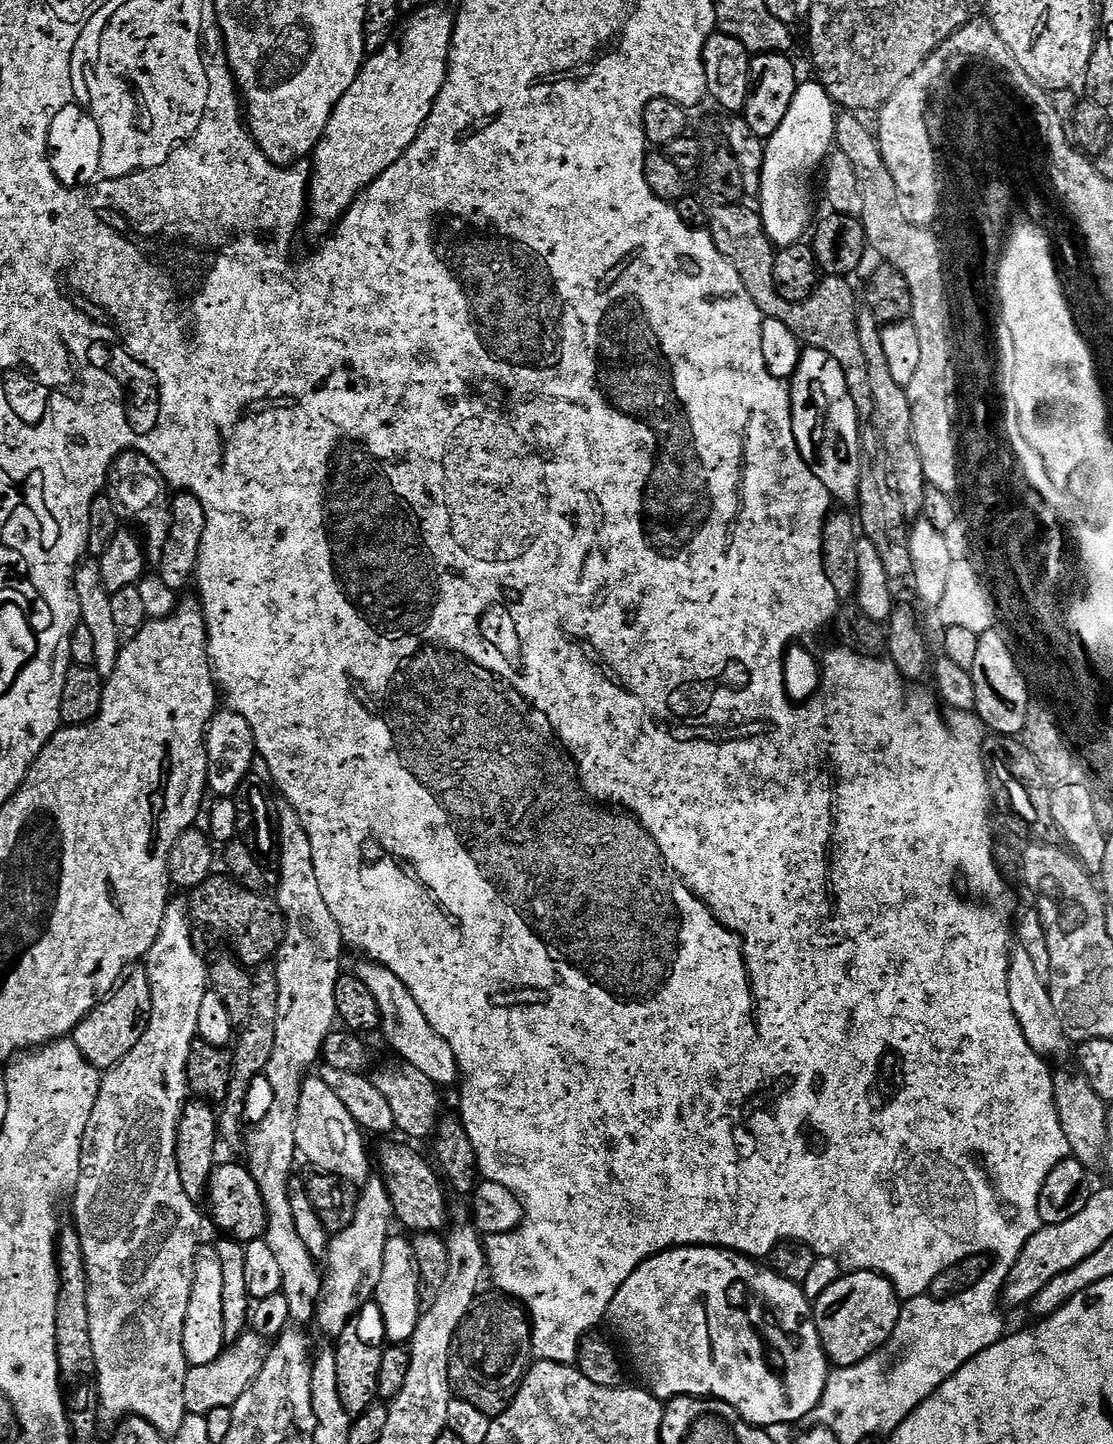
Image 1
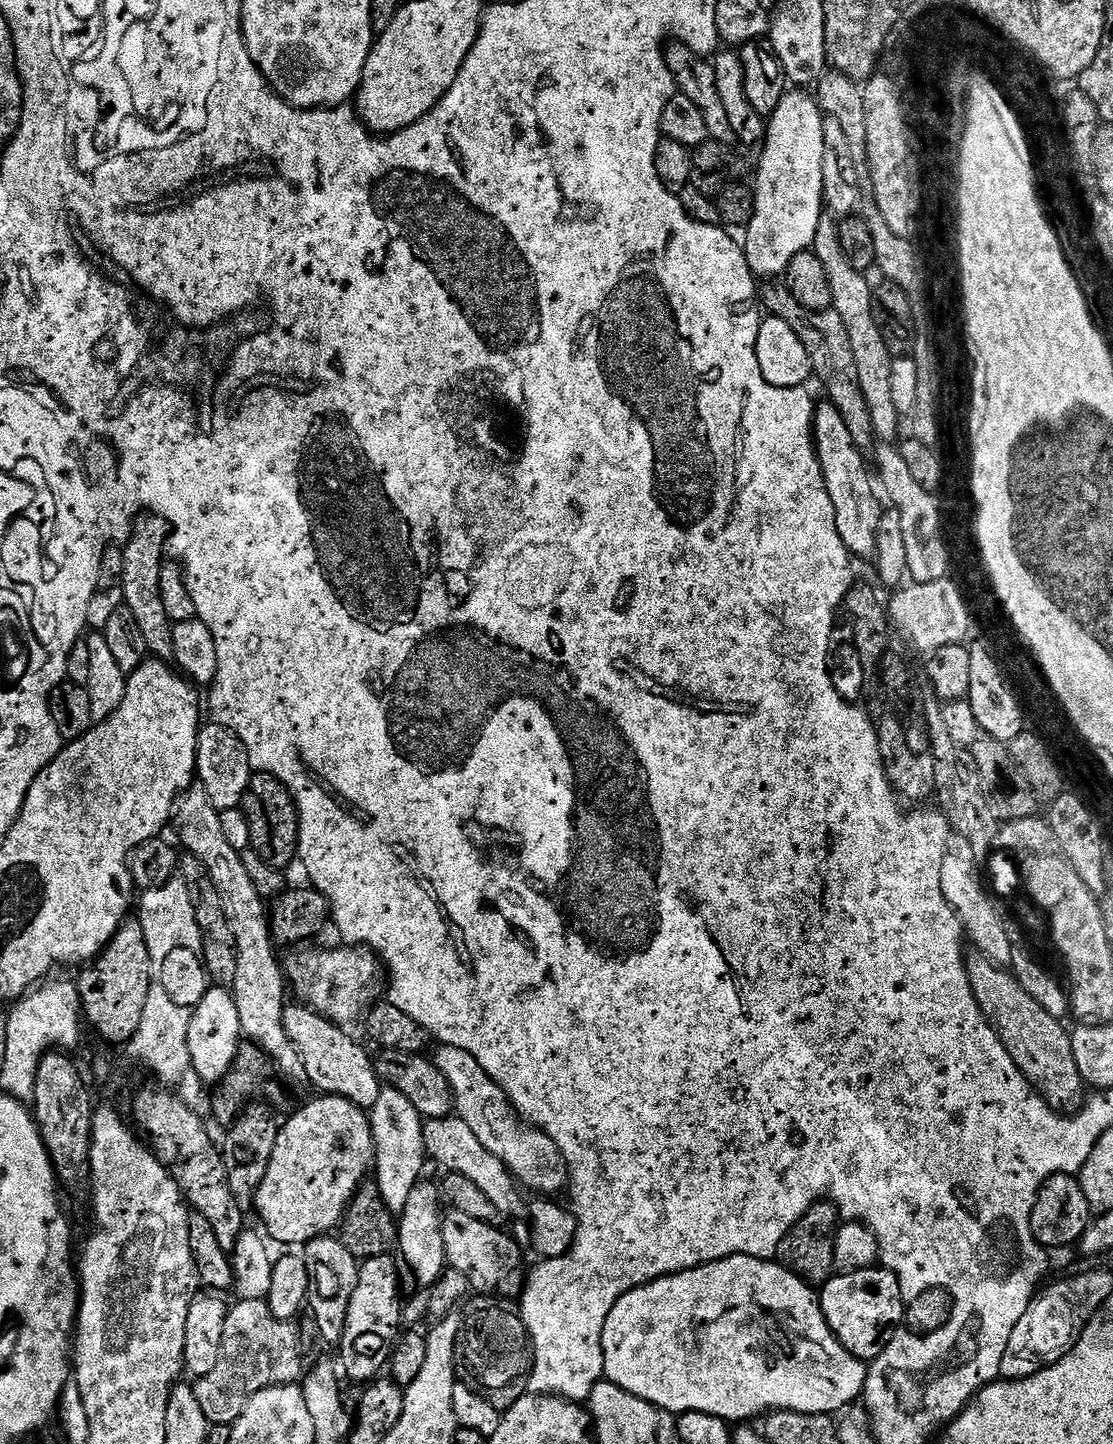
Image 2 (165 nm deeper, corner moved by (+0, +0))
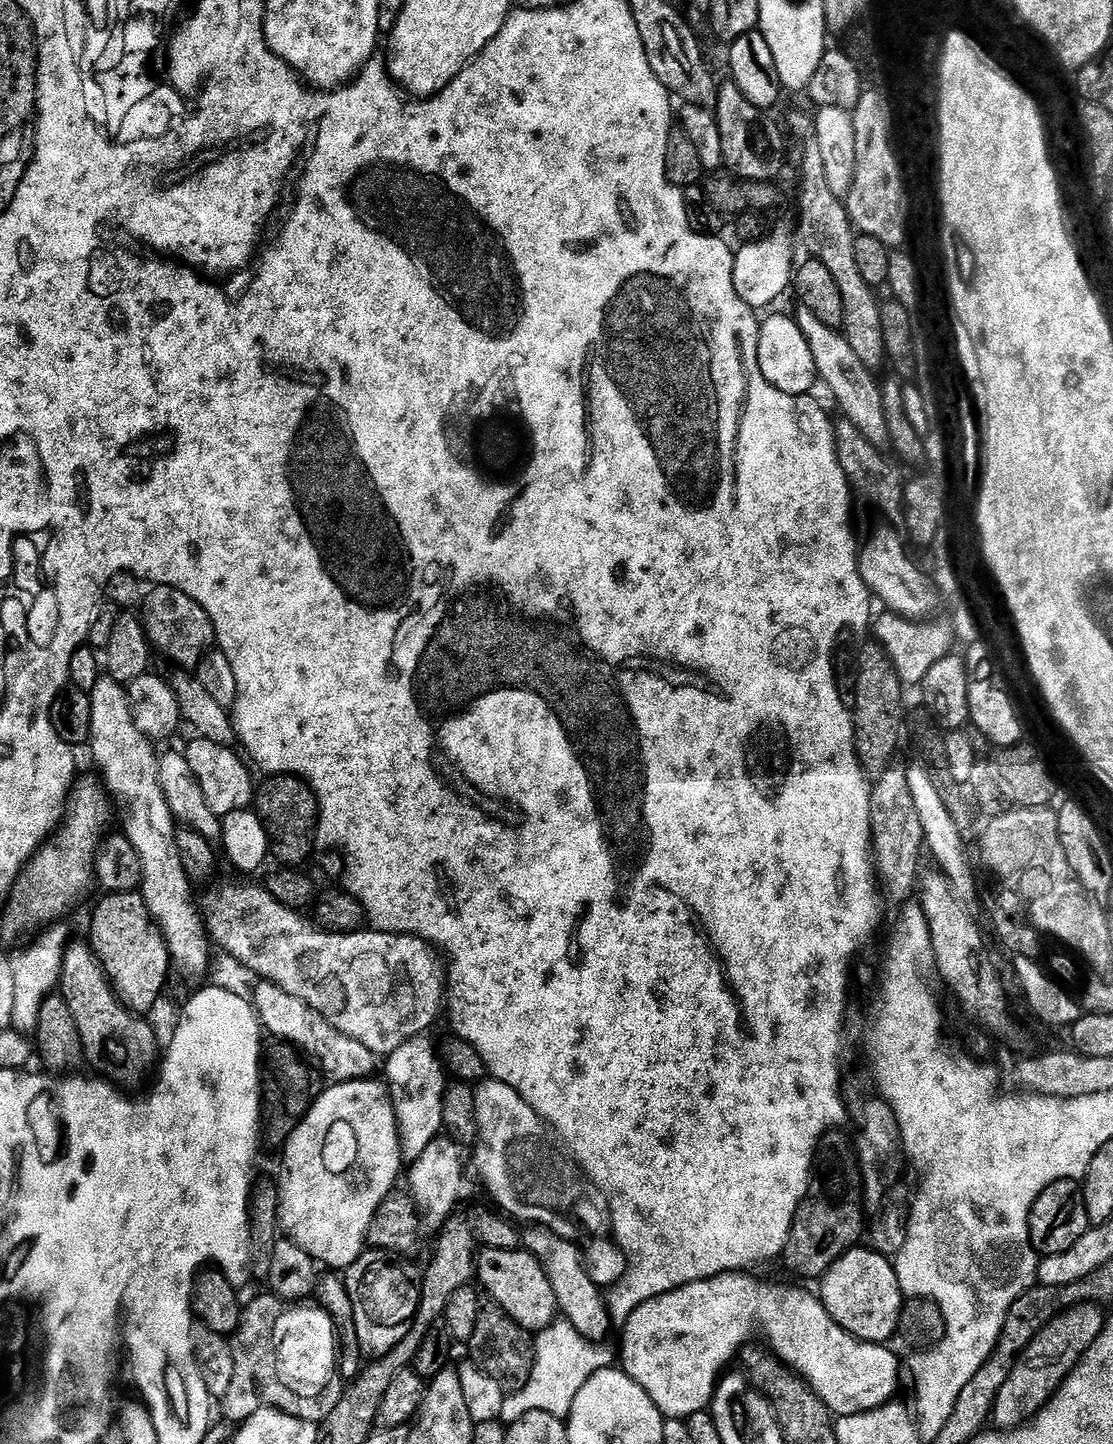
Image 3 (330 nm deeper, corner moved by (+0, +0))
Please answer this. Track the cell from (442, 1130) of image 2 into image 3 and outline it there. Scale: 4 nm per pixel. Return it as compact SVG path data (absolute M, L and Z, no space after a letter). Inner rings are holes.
M528 1230L528 1233L525 1231L522 1244L546 1270L546 1278L550 1278L550 1286L554 1286L554 1298L559 1315L589 1342L603 1341L600 1339L607 1334L608 1324L610 1325L606 1296L590 1278L585 1257L575 1248L577 1245L547 1230Z

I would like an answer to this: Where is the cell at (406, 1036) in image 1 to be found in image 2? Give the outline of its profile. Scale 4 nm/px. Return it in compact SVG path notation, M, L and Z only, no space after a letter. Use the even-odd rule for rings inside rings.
M440 1044L437 1049L434 1063L450 1084L455 1115L470 1126L478 1142L482 1142L494 1158L501 1160L525 1189L533 1188L536 1194L548 1198L555 1197L555 1192L563 1193L569 1185L568 1167L554 1141L539 1128L533 1128L520 1119L490 1074L486 1074L486 1070L474 1062L474 1057L466 1054L466 1050L458 1050L449 1044Z

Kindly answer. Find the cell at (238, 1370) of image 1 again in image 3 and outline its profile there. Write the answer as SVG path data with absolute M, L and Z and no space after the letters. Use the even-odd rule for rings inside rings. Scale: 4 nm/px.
M269 1294L269 1296L260 1296L257 1300L247 1301L244 1308L244 1316L240 1320L238 1330L232 1333L230 1337L230 1350L234 1354L234 1379L230 1382L230 1390L226 1390L226 1394L222 1398L222 1404L224 1404L224 1412L229 1421L242 1422L246 1418L250 1418L250 1414L254 1414L258 1410L263 1408L277 1408L280 1412L290 1414L294 1418L299 1420L311 1420L313 1422L323 1422L328 1419L328 1416L324 1413L326 1406L330 1404L338 1406L338 1402L344 1396L344 1389L346 1387L345 1381L341 1380L338 1371L338 1337L336 1334L336 1327L332 1321L332 1316L328 1312L325 1312L323 1308L317 1306L312 1302L289 1302L287 1300L280 1299L275 1294Z

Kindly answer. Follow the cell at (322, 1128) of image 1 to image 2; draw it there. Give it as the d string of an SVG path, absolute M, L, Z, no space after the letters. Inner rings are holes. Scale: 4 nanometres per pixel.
M194 782L188 790L184 791L173 808L173 827L178 832L178 838L185 847L184 850L191 856L198 857L206 866L207 873L214 885L214 890L221 901L222 910L225 913L226 922L229 923L230 934L235 936L235 950L238 958L237 969L235 970L234 982L230 985L230 991L235 998L235 1005L238 1007L238 1018L241 1035L249 1042L258 1045L267 1053L271 1063L288 1078L303 1083L307 1076L302 1066L300 1055L296 1047L289 1040L284 1026L284 1009L287 1005L286 994L288 995L288 984L283 967L278 964L274 941L271 937L271 925L268 919L268 908L265 899L260 896L254 888L254 882L247 876L243 855L234 850L234 846L226 839L223 833L220 813L210 802L209 796L199 782Z

